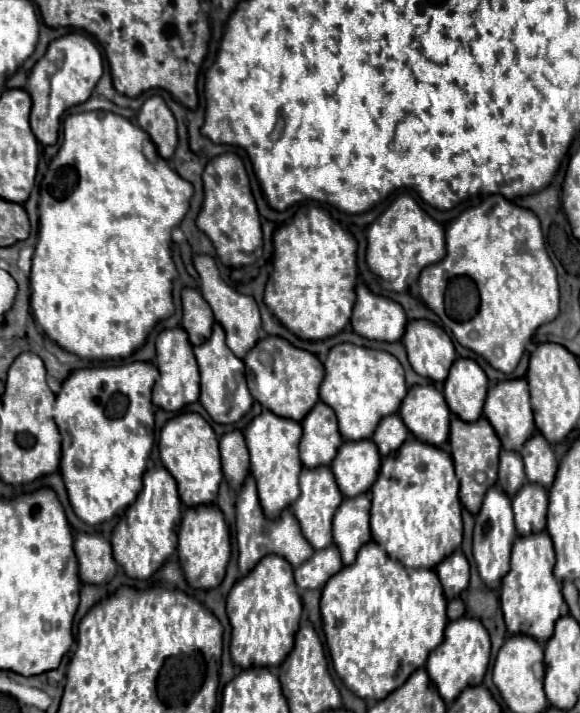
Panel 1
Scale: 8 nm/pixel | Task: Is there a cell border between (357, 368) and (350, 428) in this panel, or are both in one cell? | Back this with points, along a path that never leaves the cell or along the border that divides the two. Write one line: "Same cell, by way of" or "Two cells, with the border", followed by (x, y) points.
Same cell, by way of (356, 411), (346, 425)

